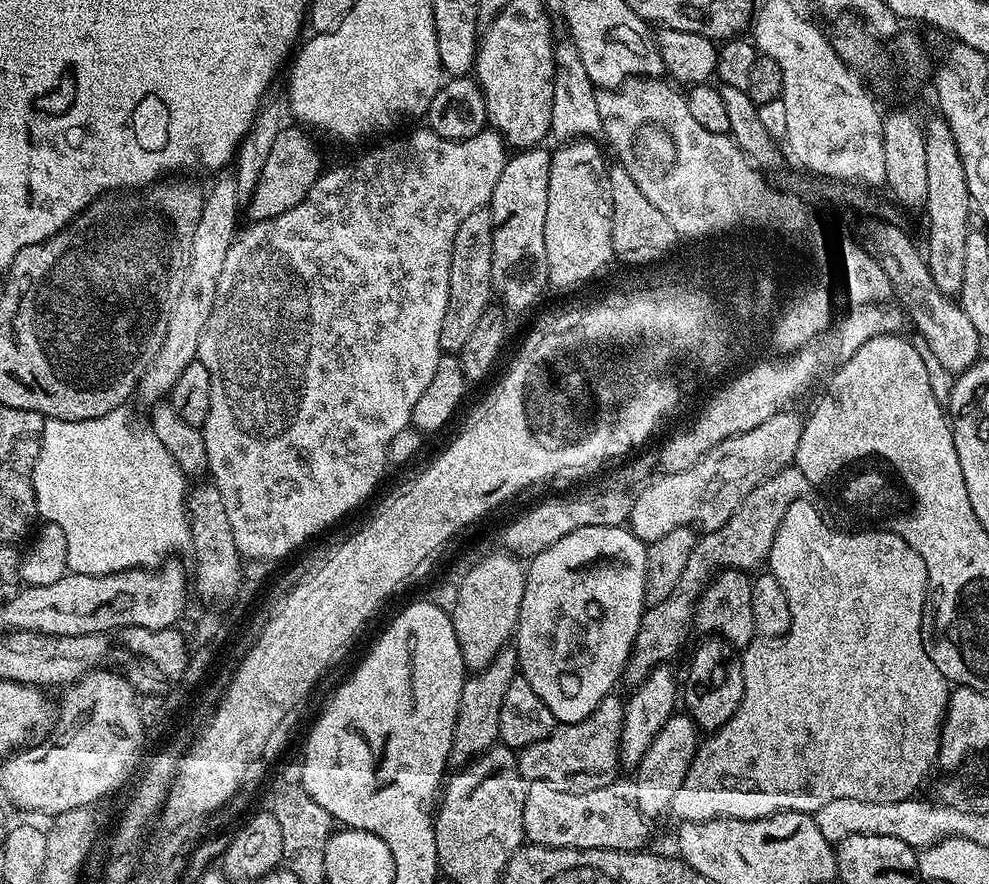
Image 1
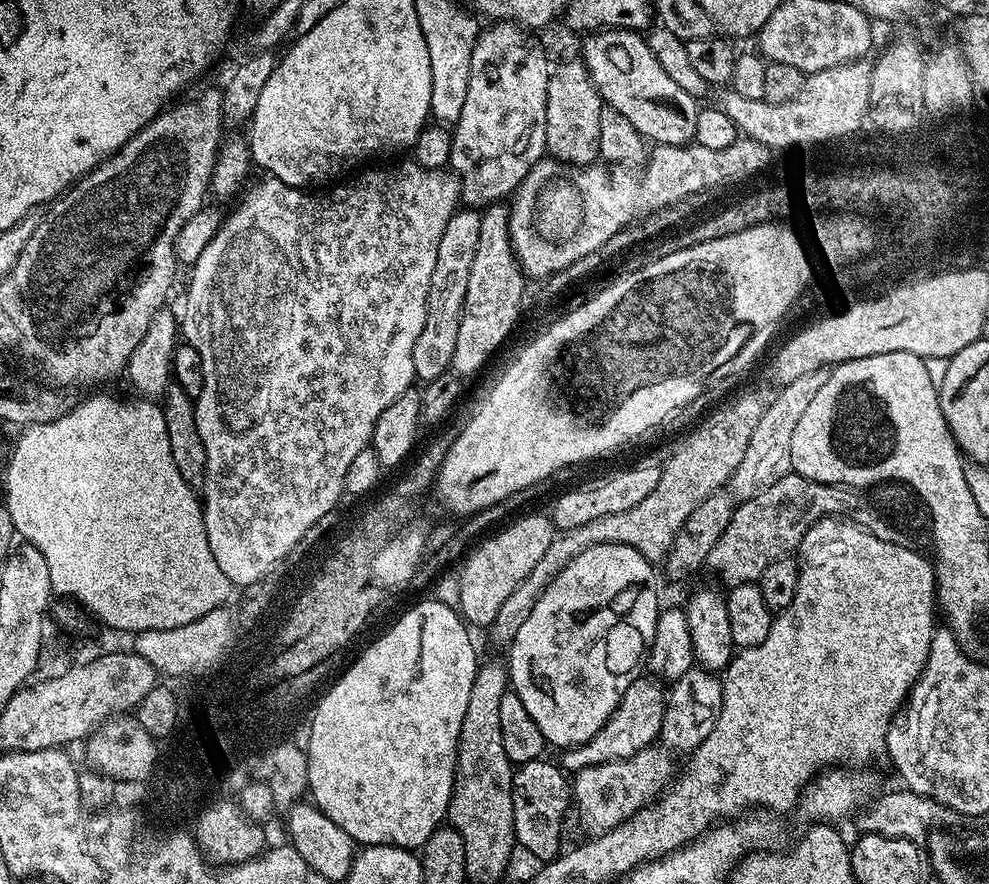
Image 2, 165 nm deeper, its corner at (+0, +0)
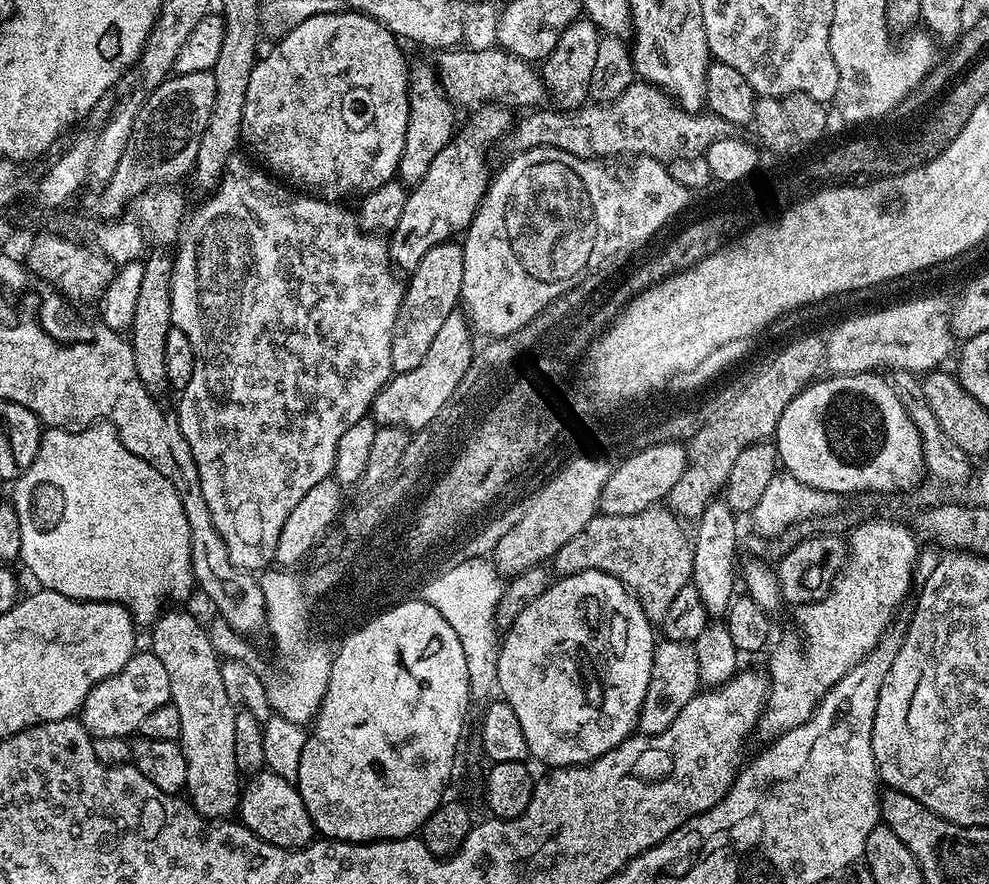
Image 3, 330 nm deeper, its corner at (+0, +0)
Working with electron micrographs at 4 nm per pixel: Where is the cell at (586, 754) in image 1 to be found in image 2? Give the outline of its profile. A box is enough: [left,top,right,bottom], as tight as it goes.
[558,679,666,774]

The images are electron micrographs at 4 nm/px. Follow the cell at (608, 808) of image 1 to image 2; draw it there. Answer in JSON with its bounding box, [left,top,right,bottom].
[512,758,572,862]

